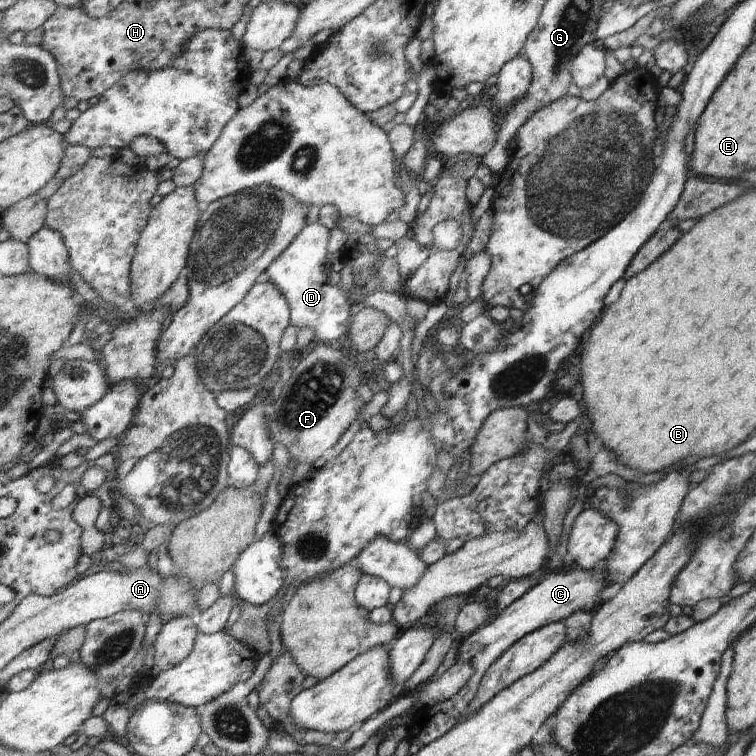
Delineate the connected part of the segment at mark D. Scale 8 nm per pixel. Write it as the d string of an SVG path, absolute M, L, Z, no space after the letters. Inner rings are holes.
M312 223L303 228L298 239L275 260L274 264L263 276L267 282L275 284L283 296L290 302L292 326L306 329L311 327L313 339L331 344L335 340L339 345L349 337L351 305L347 294L337 285L331 284L331 261L327 260L327 244L331 238L331 230L323 224Z

